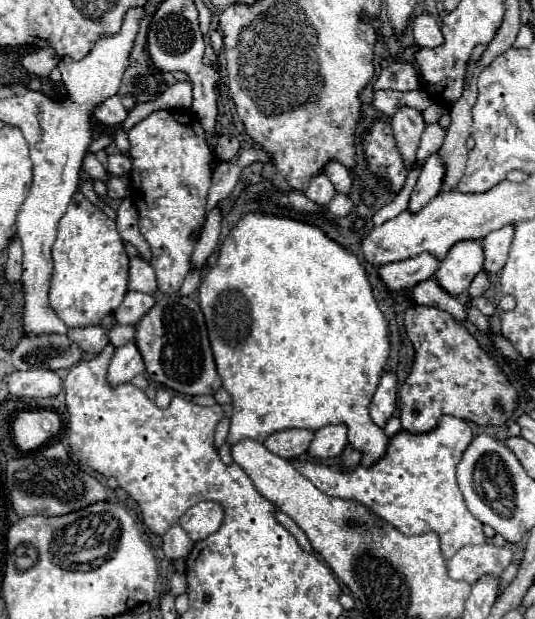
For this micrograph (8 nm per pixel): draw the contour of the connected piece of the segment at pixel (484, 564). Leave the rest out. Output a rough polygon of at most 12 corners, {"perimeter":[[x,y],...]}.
{"perimeter":[[491,542],[463,546],[449,562],[453,580],[473,584],[499,576],[511,548]]}

